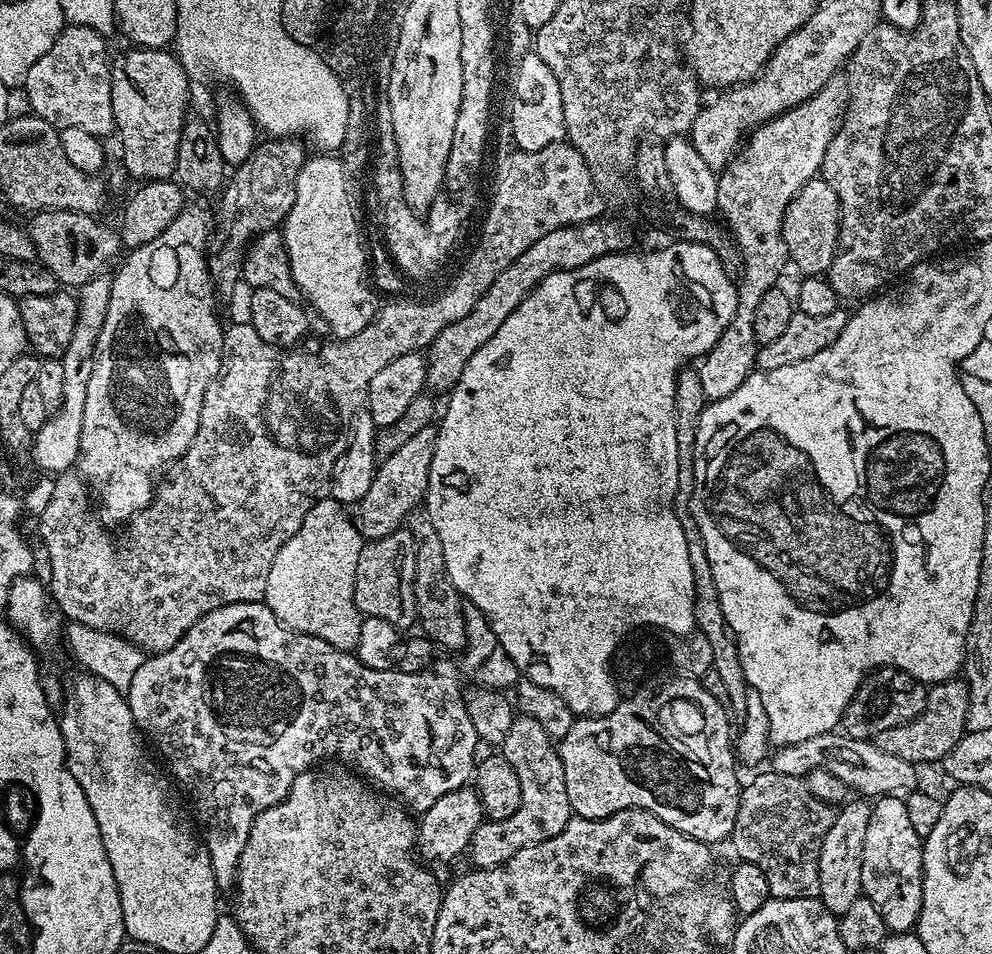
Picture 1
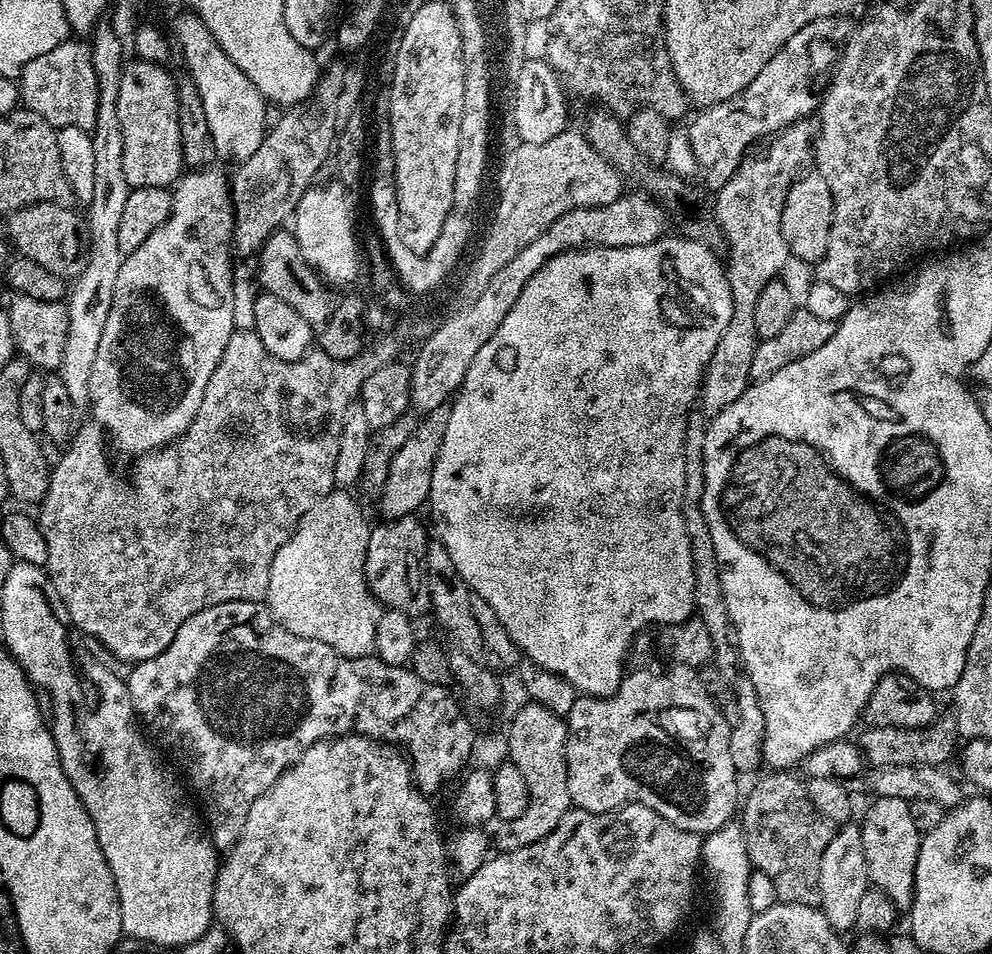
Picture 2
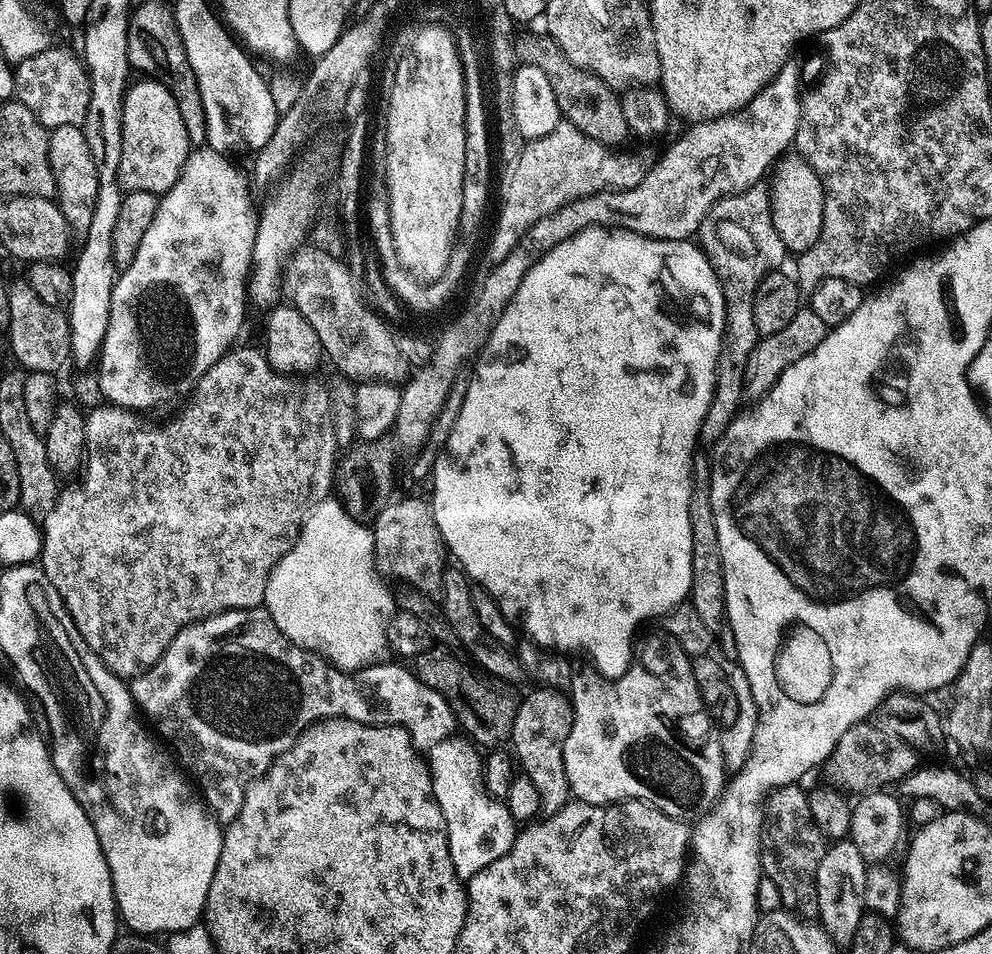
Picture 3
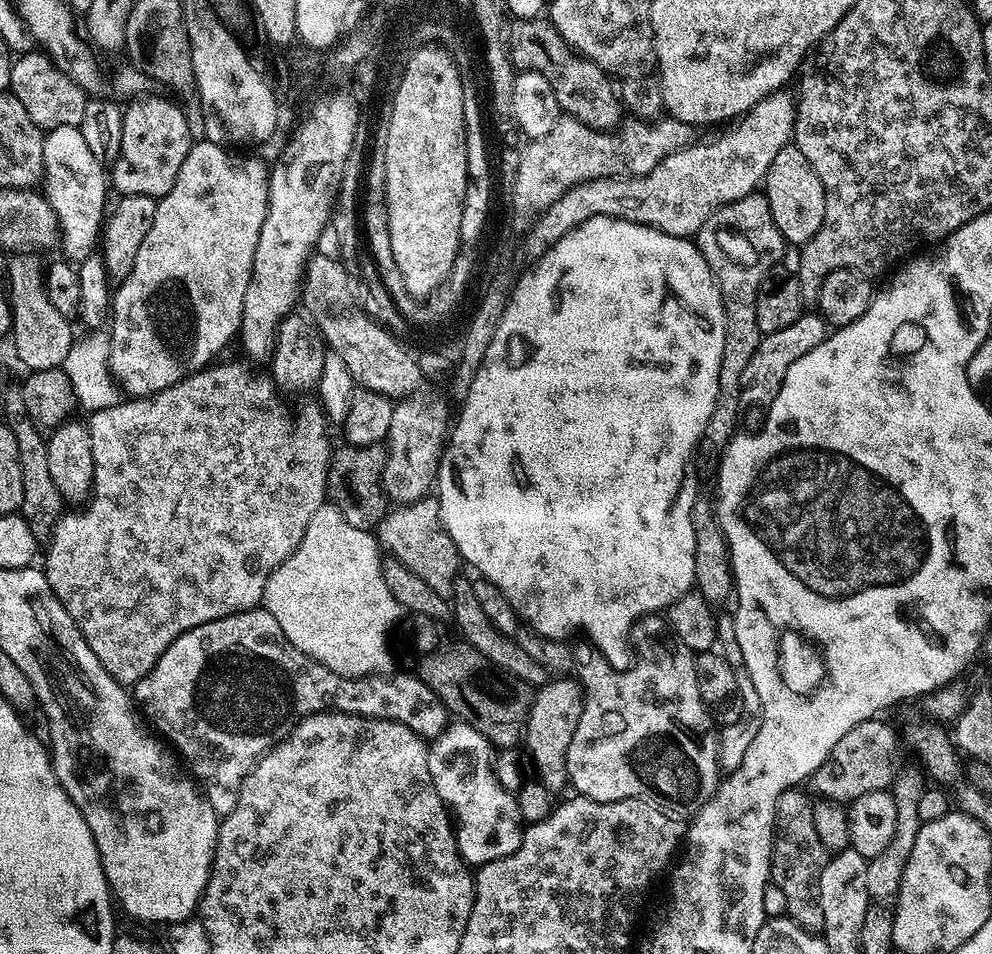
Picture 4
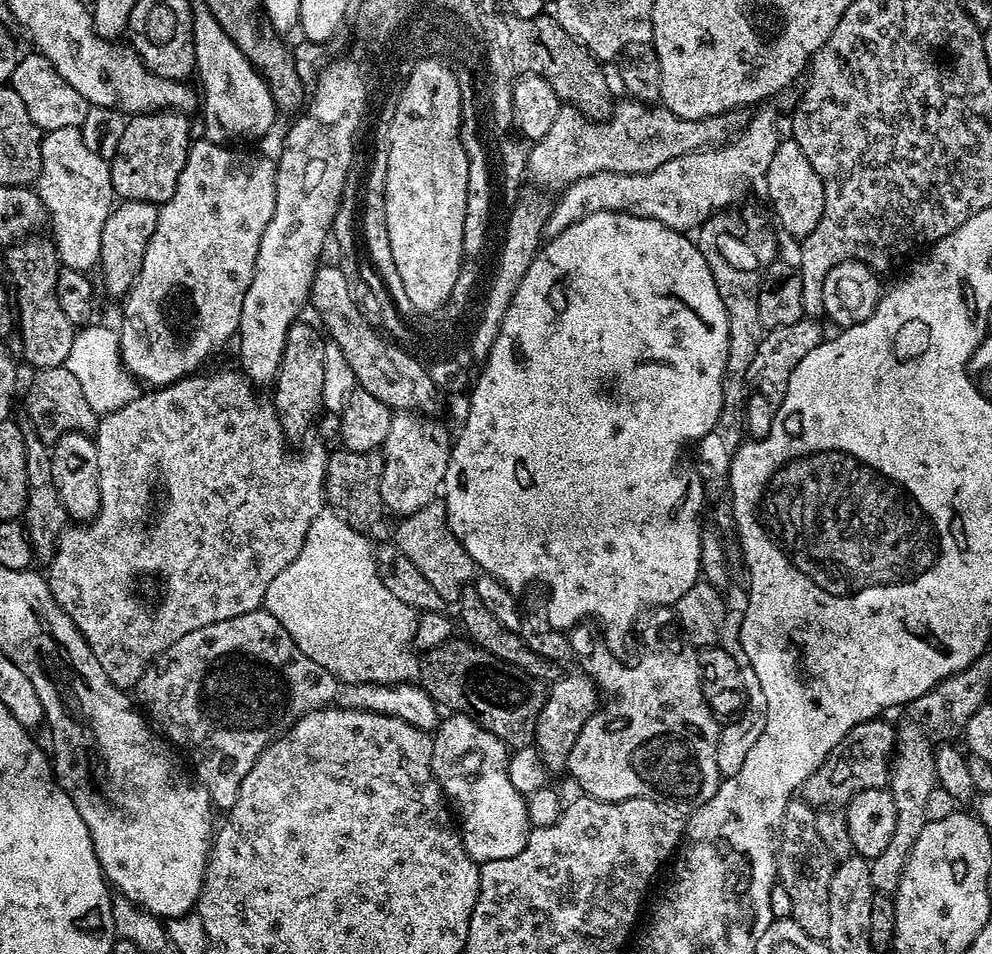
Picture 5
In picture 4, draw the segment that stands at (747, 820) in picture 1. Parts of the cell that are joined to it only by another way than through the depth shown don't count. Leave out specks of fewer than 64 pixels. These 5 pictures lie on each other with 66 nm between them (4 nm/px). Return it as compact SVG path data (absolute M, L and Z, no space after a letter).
M799 787L788 788L780 795L776 803L776 823L772 833L772 870L771 883L782 890L788 907L787 915L808 931L819 933L824 927L822 922L822 906L820 905L820 879L822 870L828 862L829 851L825 848L822 838L818 838L818 830L814 830L814 810L812 800Z

